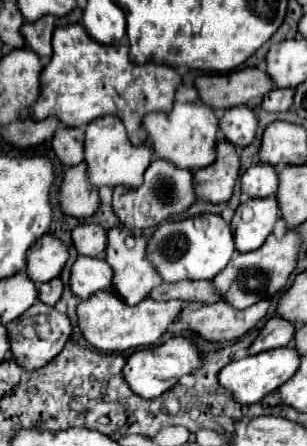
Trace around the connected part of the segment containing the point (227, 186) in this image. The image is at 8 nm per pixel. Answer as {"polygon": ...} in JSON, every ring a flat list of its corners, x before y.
{"polygon":[[218,141,216,143,216,161,204,169,198,169,194,173,194,189,198,197,206,197,210,203,224,203,232,197,234,193,234,185,240,173,240,155,236,151,236,147,228,141]]}

